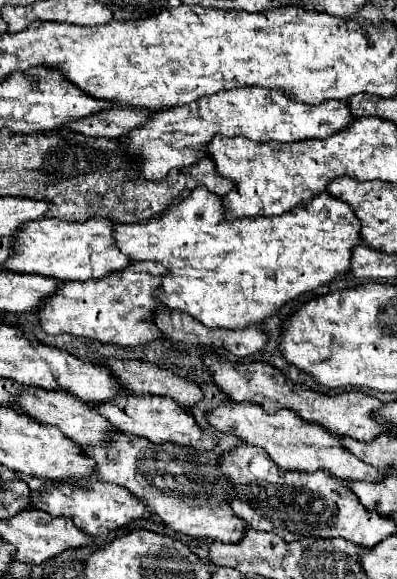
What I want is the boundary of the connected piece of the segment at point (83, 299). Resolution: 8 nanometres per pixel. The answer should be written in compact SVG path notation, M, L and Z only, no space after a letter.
M132 262L124 270L112 272L108 276L90 280L90 282L66 282L60 284L58 290L46 298L36 310L38 322L46 334L72 334L78 338L98 340L102 344L118 344L118 346L138 346L152 340L158 340L158 330L150 322L150 314L158 302L154 302L154 286L162 282L162 266L154 266L154 262Z

